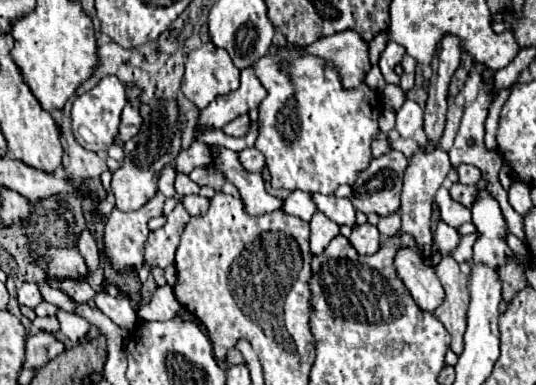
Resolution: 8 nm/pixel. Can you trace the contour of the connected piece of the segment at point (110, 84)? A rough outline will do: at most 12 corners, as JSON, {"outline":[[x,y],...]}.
{"outline":[[116,76],[76,98],[72,134],[90,152],[114,142],[126,88]]}

